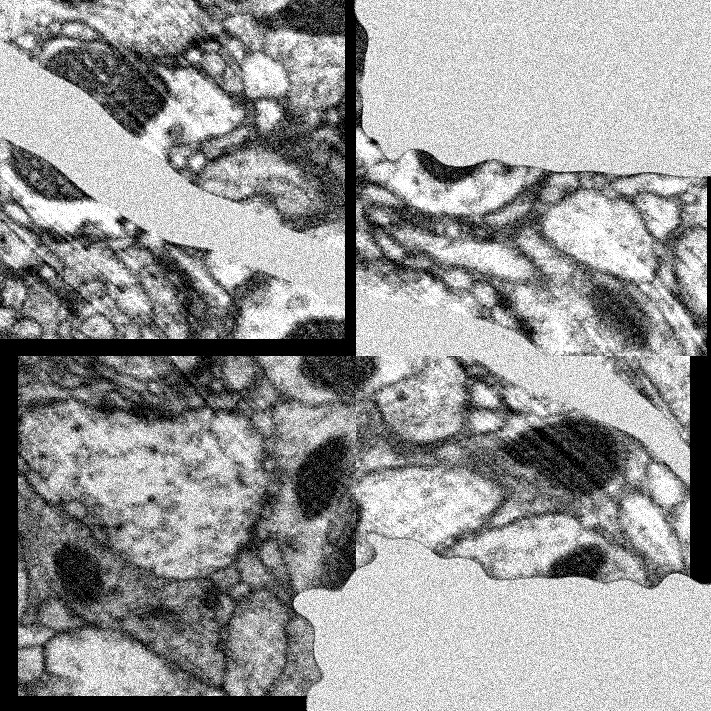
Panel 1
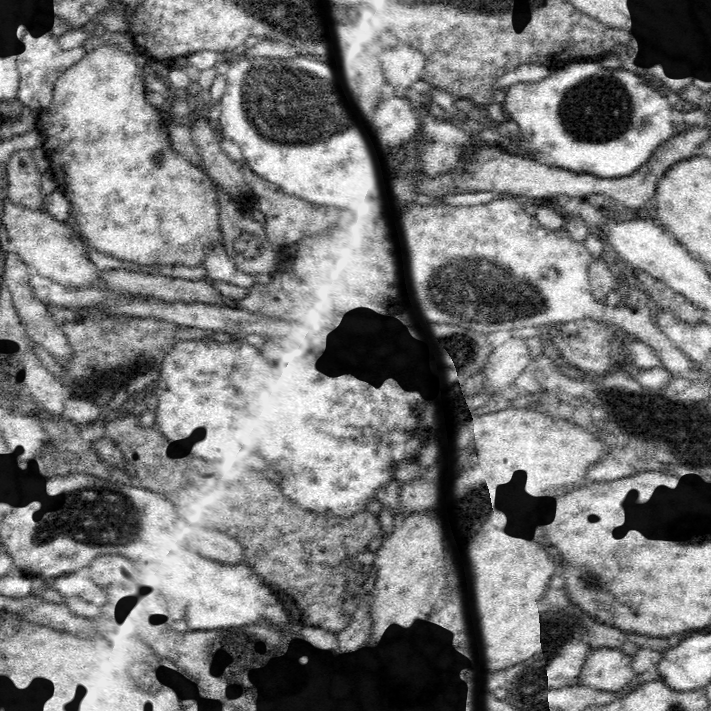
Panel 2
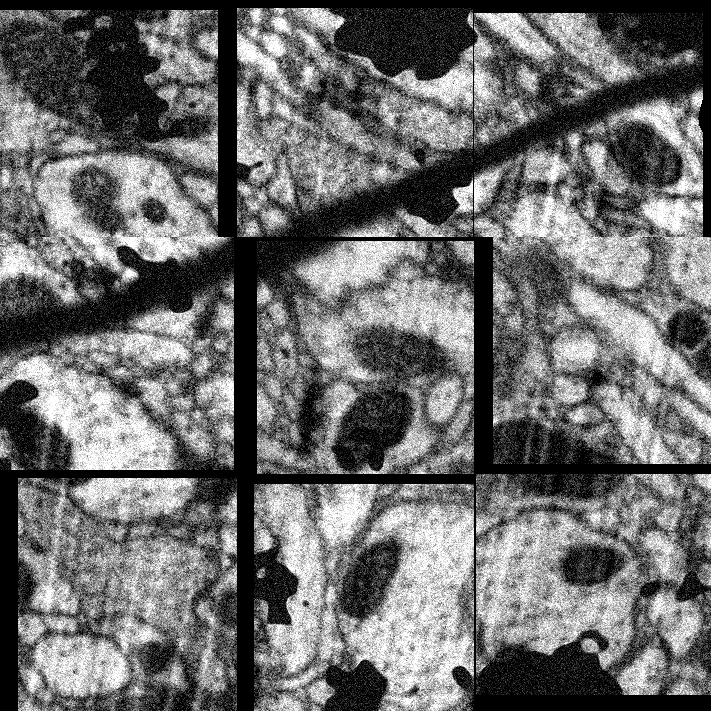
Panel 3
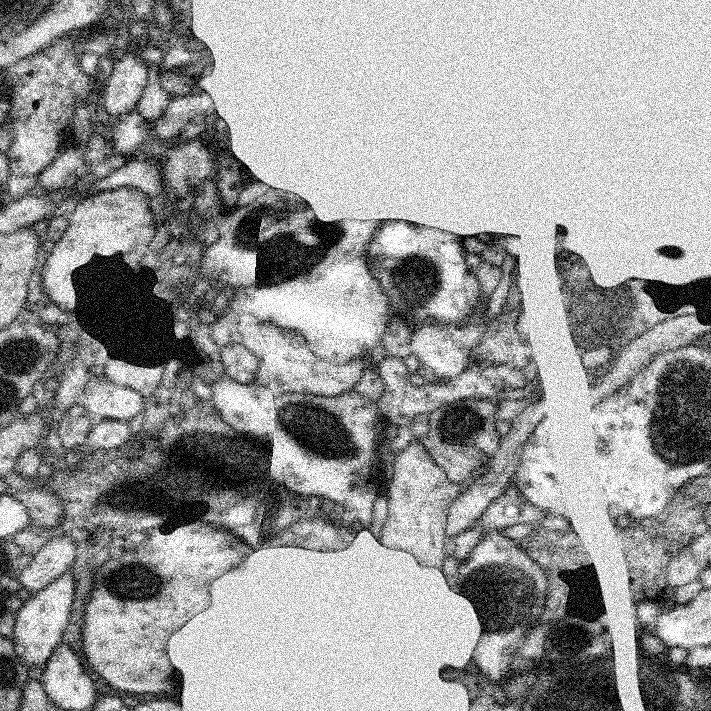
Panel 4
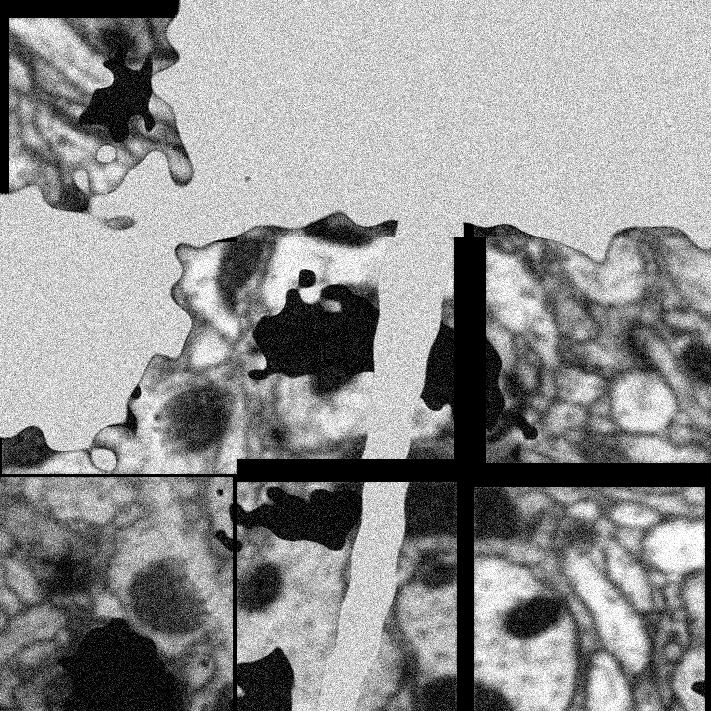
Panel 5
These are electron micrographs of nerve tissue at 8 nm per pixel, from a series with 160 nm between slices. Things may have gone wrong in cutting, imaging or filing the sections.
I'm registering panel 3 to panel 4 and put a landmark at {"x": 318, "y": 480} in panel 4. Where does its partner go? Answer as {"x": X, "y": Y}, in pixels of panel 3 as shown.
{"x": 394, "y": 469}

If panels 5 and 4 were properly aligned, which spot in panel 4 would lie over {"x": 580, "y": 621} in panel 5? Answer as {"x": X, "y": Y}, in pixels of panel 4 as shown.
{"x": 101, "y": 590}

